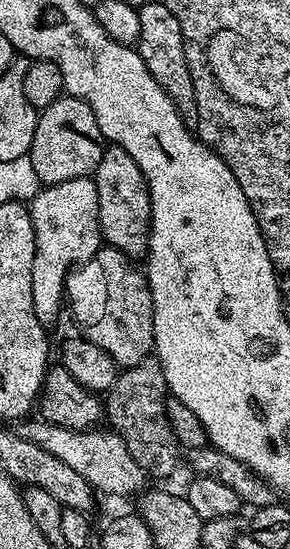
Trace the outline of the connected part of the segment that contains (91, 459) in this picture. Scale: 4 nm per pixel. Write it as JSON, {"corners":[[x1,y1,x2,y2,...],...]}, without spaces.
{"corners":[[43,419,32,420,25,420,19,426,20,436,30,439,30,443,38,443,42,451,50,451,50,455,58,455,62,463,68,464,73,471,78,471,78,475,82,475,82,479,86,479,86,483,90,483,93,489,101,494,109,493,112,497,128,497,131,493,139,494,145,488,144,469,138,467,138,463,134,463,134,455,130,455,126,443,122,443,117,433,111,431,103,433,103,428,100,427,67,429,61,425,52,425]]}

